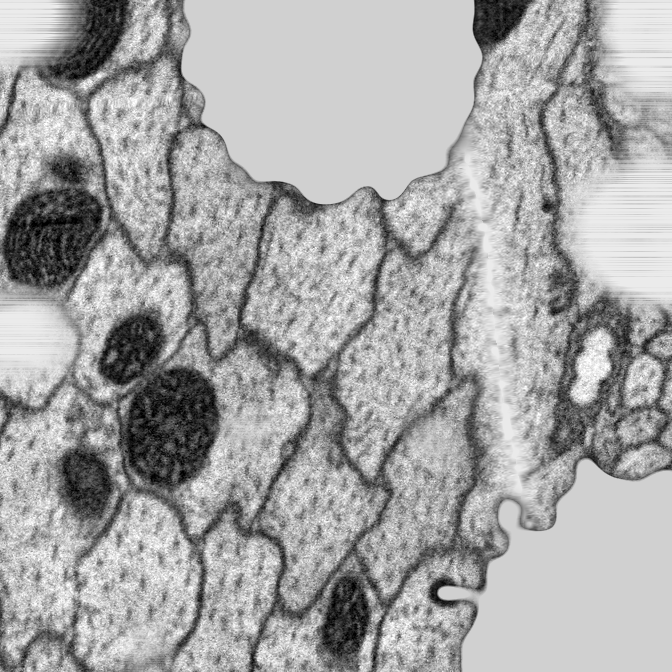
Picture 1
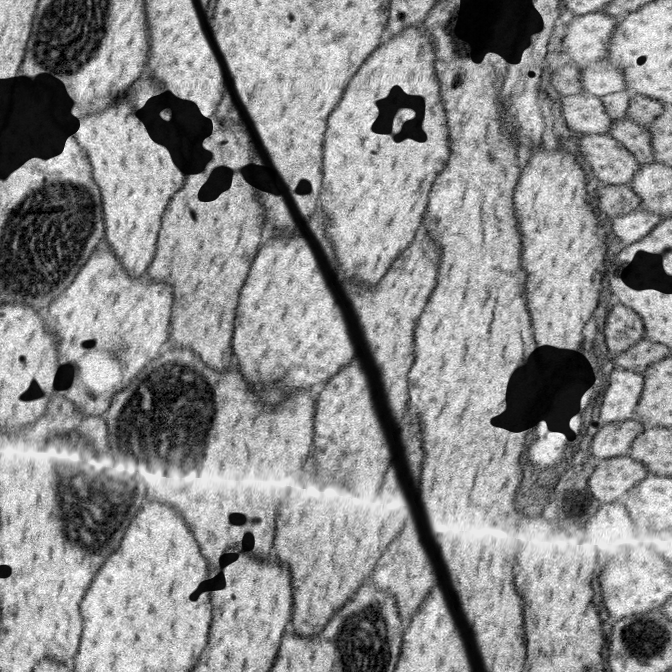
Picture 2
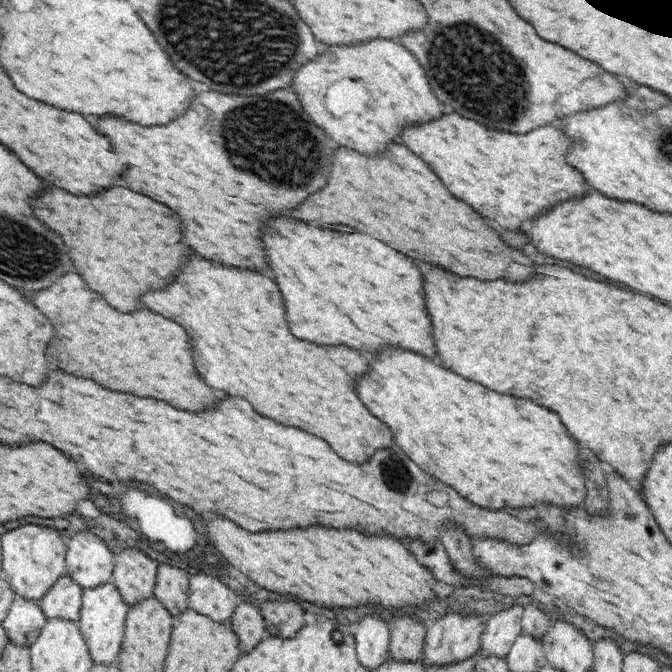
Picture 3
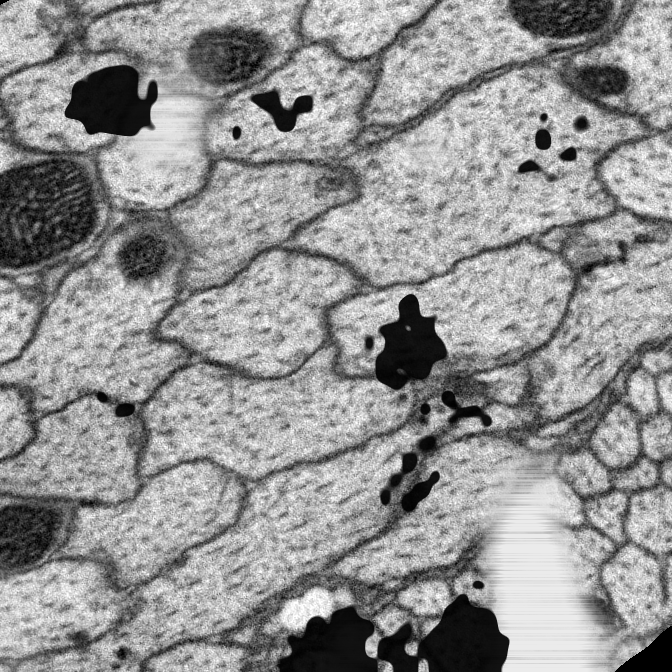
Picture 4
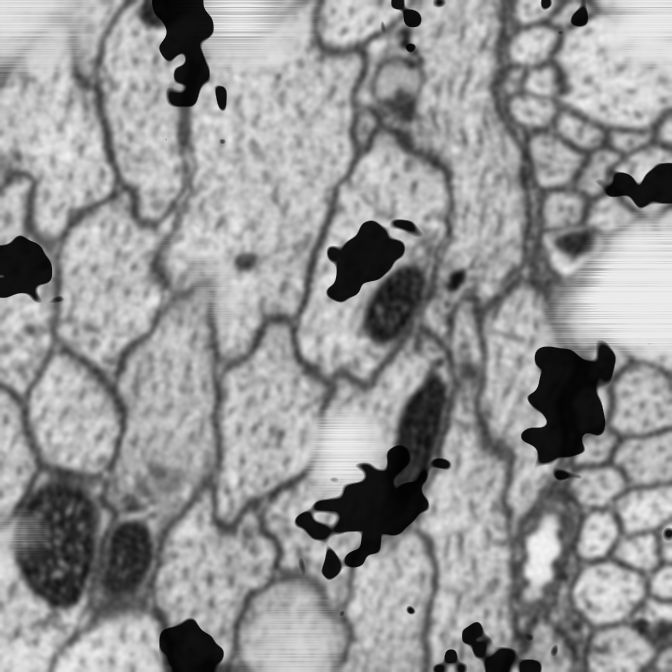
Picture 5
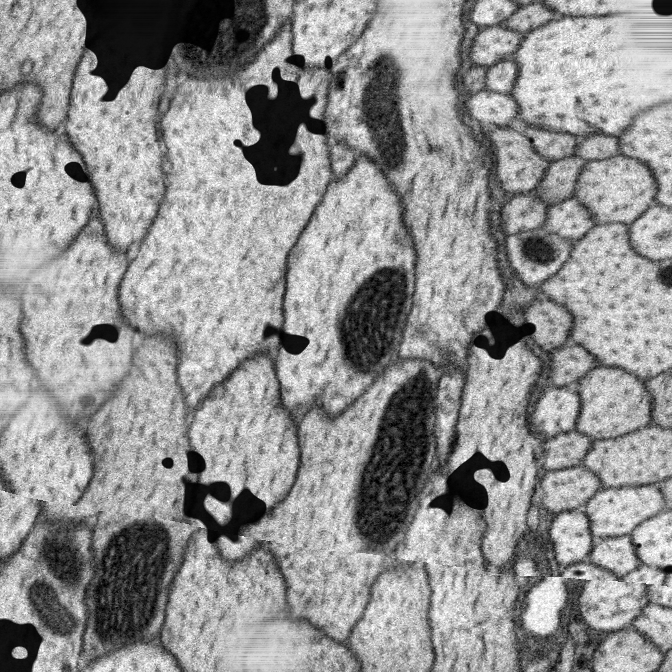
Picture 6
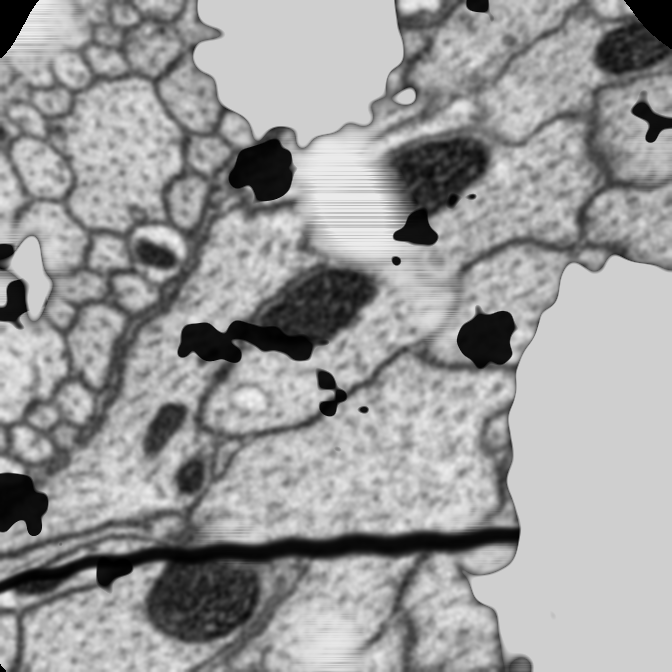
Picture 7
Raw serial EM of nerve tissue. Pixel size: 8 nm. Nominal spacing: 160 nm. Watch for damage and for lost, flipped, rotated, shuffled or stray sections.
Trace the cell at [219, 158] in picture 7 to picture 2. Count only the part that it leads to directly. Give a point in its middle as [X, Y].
[636, 359]

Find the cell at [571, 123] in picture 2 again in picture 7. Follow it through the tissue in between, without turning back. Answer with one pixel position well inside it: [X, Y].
[76, 403]

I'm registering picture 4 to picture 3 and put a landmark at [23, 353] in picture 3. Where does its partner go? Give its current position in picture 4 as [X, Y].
[131, 587]

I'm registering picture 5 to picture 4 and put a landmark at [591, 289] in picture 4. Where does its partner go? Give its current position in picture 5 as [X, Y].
[437, 97]

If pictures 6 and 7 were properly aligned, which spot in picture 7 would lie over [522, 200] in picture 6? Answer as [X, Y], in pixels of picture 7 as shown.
[102, 290]

